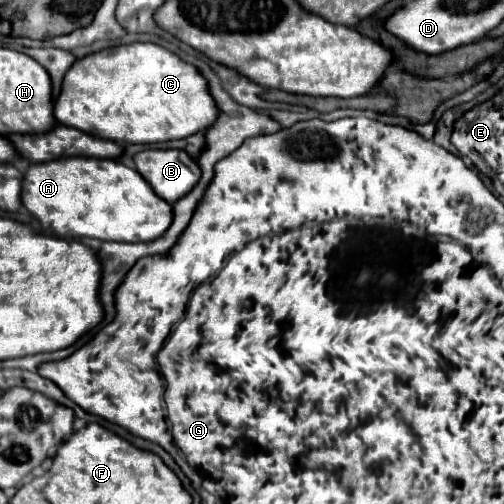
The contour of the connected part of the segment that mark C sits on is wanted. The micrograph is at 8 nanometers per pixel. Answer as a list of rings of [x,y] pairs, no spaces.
[[[136,42],[106,48],[76,60],[66,72],[62,92],[54,104],[54,116],[60,124],[118,144],[154,144],[188,138],[196,132],[208,130],[218,118],[218,106],[210,94],[210,86],[206,86],[206,78],[202,78],[202,72],[196,66],[186,64],[158,44]]]

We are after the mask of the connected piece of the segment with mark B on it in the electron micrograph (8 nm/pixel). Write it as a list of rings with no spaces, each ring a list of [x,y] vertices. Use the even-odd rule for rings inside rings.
[[[144,150],[134,156],[136,170],[166,202],[186,196],[202,178],[198,162],[184,150]]]

